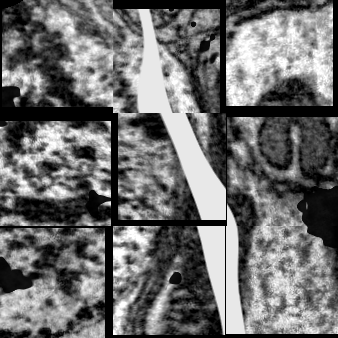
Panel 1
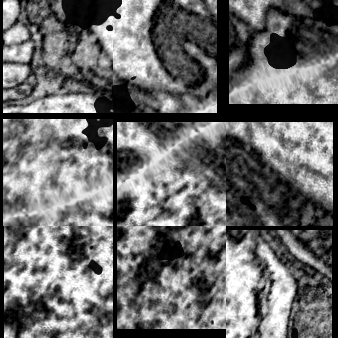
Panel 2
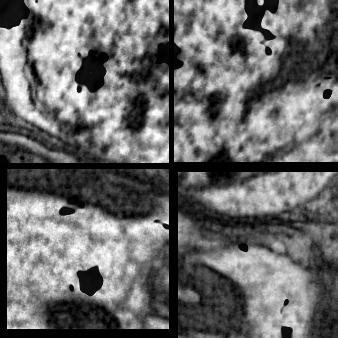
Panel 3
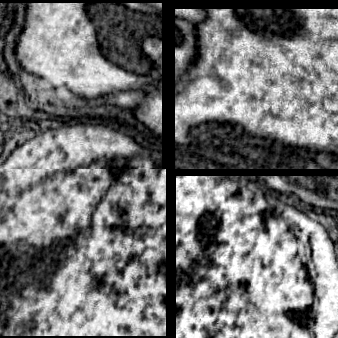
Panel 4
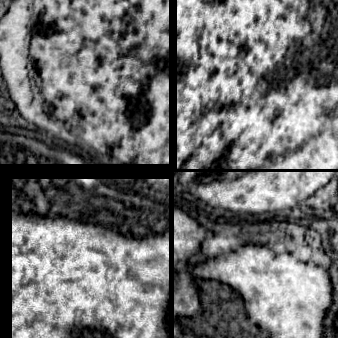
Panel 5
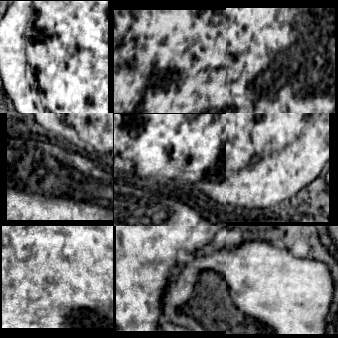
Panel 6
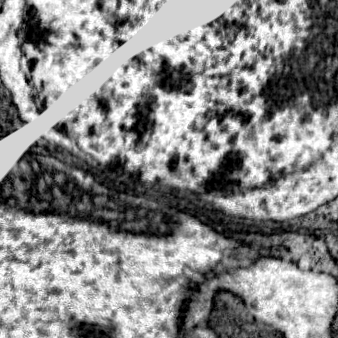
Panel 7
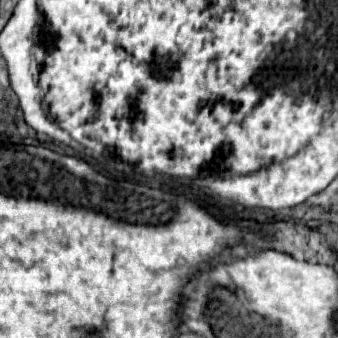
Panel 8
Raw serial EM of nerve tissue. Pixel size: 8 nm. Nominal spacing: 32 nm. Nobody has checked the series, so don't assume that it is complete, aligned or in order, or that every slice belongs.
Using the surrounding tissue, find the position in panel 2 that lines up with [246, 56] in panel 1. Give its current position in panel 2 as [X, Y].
[117, 43]

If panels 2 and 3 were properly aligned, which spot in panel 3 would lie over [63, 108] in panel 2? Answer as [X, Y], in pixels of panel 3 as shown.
[295, 188]

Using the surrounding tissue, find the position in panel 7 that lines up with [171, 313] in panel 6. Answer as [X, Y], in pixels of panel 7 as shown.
[184, 329]

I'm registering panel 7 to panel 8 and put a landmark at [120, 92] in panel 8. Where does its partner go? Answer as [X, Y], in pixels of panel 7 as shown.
[129, 100]

